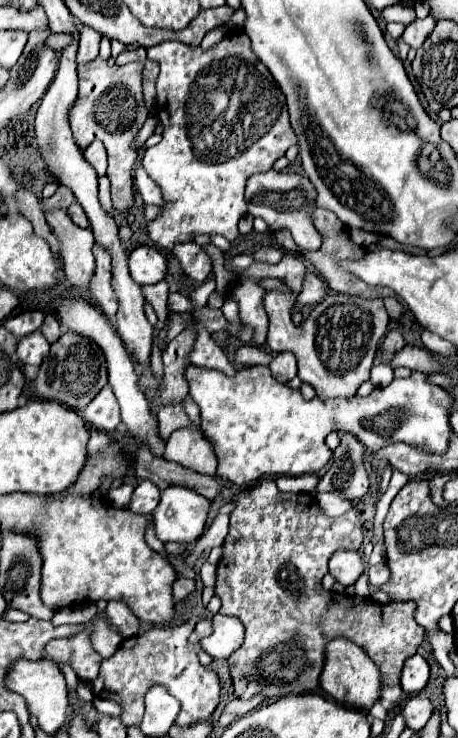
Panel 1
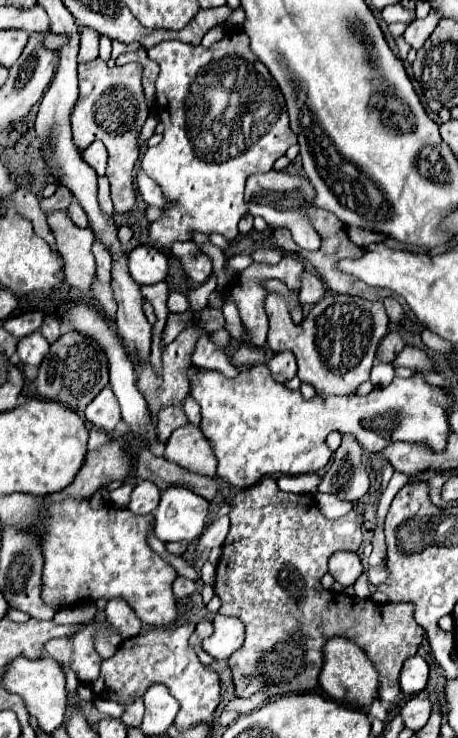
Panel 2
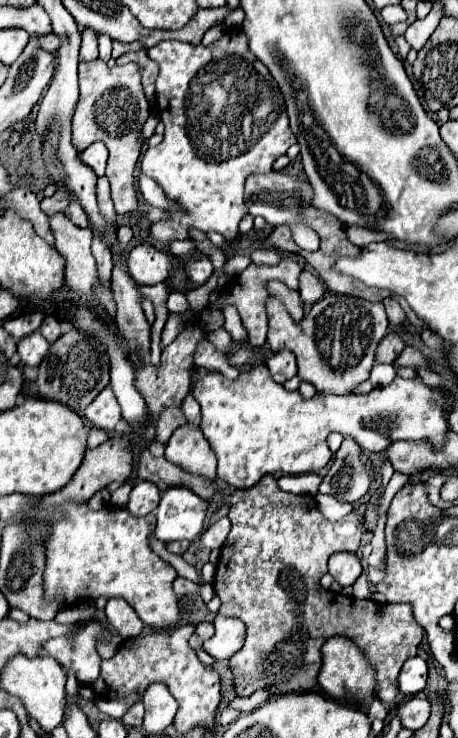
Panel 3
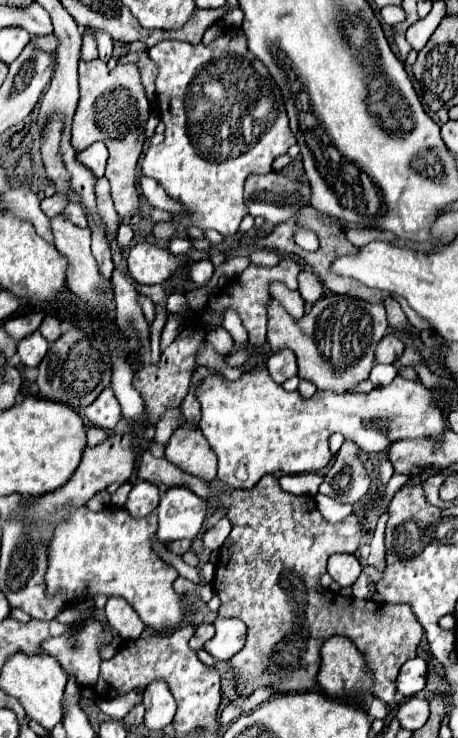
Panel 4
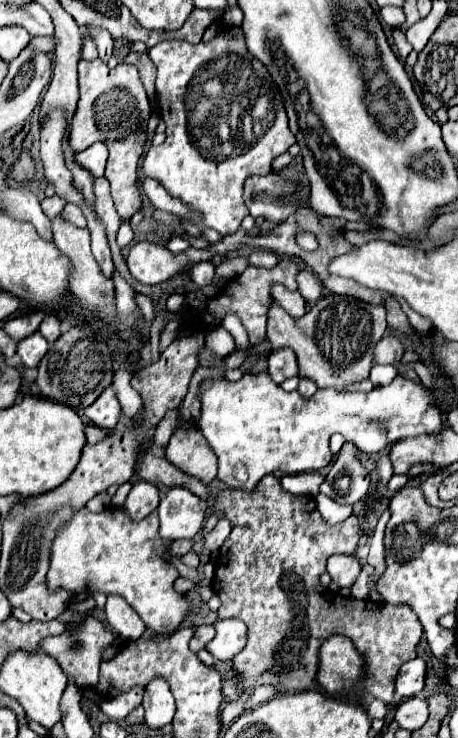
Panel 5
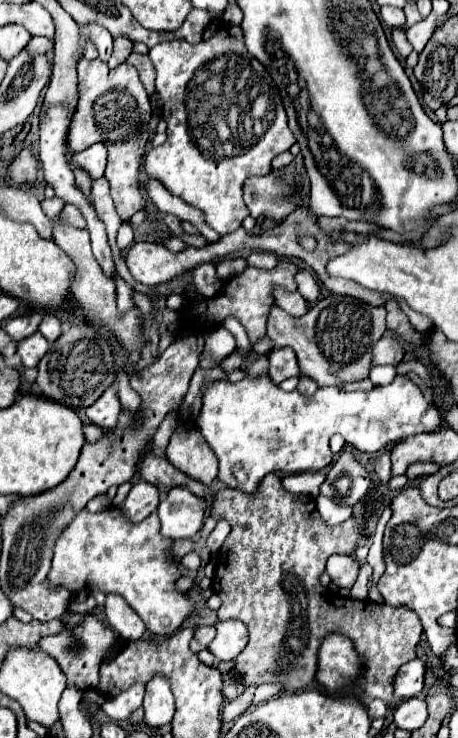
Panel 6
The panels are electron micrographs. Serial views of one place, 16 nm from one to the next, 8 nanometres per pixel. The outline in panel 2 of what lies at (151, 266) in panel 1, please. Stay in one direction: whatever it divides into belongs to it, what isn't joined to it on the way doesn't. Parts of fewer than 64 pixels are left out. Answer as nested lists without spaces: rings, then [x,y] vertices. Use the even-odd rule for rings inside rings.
[[[140,244],[128,254],[128,268],[136,284],[158,284],[168,276],[170,260],[158,248]]]

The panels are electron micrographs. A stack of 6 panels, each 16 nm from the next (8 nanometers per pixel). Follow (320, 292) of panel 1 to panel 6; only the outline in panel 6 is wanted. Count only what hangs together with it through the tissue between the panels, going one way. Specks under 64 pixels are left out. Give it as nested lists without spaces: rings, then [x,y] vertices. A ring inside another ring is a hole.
[[[298,270],[296,272],[296,284],[298,284],[298,292],[302,294],[304,300],[308,300],[308,302],[316,302],[318,300],[320,286],[318,286],[316,278],[308,270]]]

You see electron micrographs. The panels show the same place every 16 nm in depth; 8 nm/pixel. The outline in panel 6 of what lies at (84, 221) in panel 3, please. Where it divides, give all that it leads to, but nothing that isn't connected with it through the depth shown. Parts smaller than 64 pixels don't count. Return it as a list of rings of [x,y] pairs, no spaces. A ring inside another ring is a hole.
[[[66,204],[62,208],[60,220],[62,220],[62,224],[70,224],[74,228],[84,228],[84,218],[80,216],[80,210],[76,206],[72,206],[72,204]]]

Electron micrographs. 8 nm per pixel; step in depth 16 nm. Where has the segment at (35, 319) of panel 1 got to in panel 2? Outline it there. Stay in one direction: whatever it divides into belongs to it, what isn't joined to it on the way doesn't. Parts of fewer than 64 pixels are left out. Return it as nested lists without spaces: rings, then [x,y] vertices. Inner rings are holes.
[[[26,312],[26,314],[20,314],[20,316],[8,318],[4,322],[4,328],[8,332],[12,332],[12,336],[16,340],[20,340],[20,338],[32,334],[34,330],[38,330],[40,324],[42,324],[42,320],[44,320],[44,314],[42,312]]]

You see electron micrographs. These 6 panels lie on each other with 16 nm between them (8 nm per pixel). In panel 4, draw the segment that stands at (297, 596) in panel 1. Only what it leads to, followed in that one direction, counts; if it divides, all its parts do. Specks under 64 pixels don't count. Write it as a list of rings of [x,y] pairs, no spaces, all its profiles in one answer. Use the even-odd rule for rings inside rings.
[[[264,476],[252,492],[230,490],[220,492],[218,510],[226,510],[226,518],[232,524],[232,532],[220,548],[216,560],[216,576],[212,588],[222,600],[218,616],[240,618],[248,626],[248,640],[242,652],[238,652],[230,664],[238,680],[240,694],[250,694],[260,686],[274,686],[278,694],[304,692],[316,684],[316,672],[320,668],[320,644],[326,636],[344,634],[358,644],[372,674],[372,696],[384,702],[392,702],[396,694],[396,676],[400,666],[416,656],[416,646],[424,634],[408,604],[384,604],[374,600],[356,600],[336,594],[320,586],[320,576],[326,572],[326,560],[336,552],[354,554],[362,537],[357,516],[350,514],[344,522],[330,524],[322,518],[312,496],[294,496],[280,488],[278,478]]]

